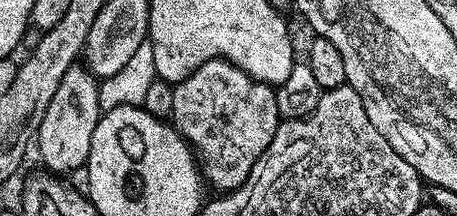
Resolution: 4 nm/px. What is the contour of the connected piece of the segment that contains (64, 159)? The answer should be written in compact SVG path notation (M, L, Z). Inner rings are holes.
M78 63L71 66L67 75L63 75L59 91L51 95L51 103L47 103L43 123L39 123L35 138L35 149L41 152L41 161L49 168L46 170L50 174L69 175L76 168L87 165L91 151L91 135L95 135L95 127L103 112L99 103L100 90L98 78L94 77L84 64Z

